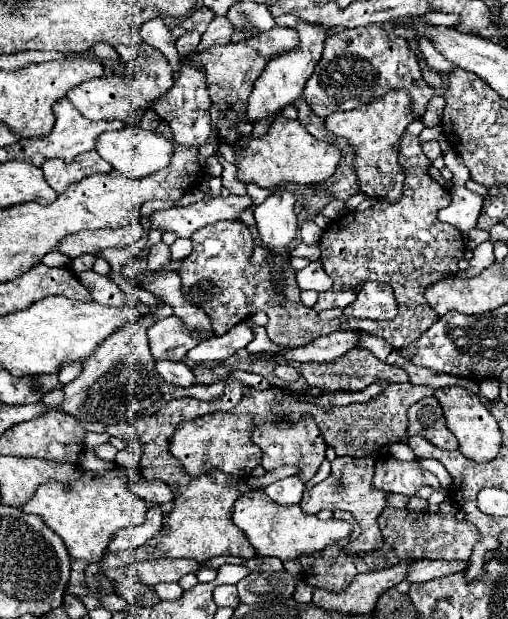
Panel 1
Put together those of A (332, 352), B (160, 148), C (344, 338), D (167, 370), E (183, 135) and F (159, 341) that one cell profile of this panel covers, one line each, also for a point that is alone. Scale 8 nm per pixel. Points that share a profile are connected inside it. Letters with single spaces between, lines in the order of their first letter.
A C
B
D
E
F

